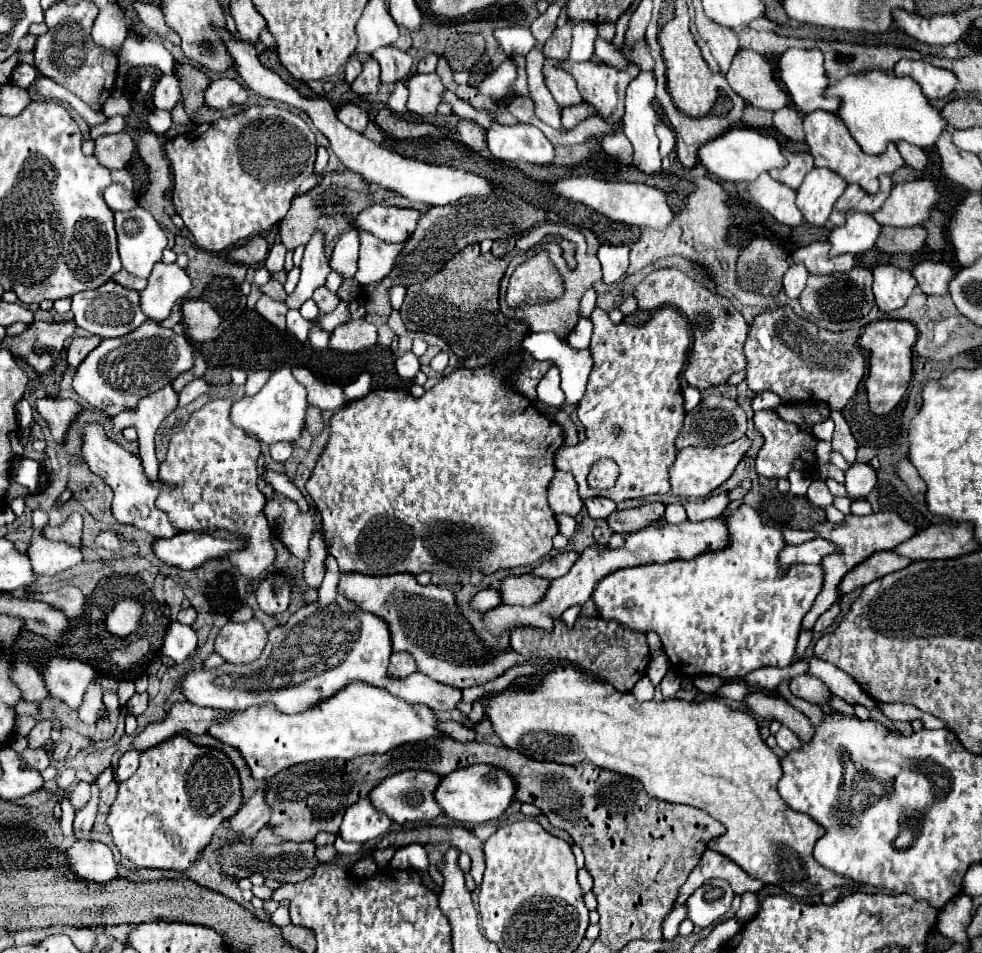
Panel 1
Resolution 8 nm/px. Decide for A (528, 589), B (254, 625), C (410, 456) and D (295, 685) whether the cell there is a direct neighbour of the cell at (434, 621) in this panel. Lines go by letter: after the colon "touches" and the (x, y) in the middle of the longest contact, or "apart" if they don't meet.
A: apart
B: apart
C: touches (378, 575)
D: touches (366, 611)

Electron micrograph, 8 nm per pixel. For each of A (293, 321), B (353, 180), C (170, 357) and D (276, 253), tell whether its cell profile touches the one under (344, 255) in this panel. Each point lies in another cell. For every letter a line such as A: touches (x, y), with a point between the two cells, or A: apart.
A: apart
B: touches (343, 231)
C: apart
D: apart

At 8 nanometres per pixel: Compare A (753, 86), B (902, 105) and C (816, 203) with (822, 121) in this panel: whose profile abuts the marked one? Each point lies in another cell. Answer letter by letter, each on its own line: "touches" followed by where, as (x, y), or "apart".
A: apart
B: touches (856, 141)
C: touches (833, 171)

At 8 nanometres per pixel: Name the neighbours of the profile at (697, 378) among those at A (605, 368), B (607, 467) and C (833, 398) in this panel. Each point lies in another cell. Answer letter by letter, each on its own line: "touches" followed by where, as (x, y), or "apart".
A: touches (688, 327)
B: apart
C: touches (743, 348)

